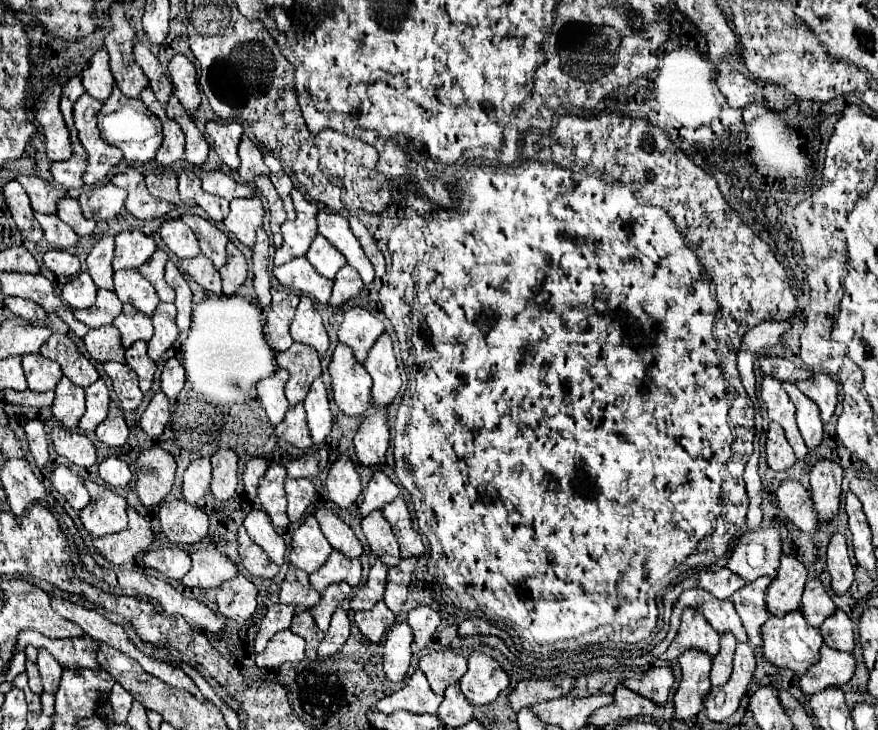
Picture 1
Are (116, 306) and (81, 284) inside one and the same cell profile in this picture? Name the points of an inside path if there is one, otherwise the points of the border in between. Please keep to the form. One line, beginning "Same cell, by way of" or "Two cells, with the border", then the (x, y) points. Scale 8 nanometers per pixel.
Two cells, with the border (74, 311), (94, 306), (96, 302), (98, 289)

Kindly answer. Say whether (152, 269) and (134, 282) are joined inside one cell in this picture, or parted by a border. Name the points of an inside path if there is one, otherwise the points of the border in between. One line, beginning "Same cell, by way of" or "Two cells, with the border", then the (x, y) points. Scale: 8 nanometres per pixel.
Two cells, with the border (138, 269), (138, 271), (150, 282), (150, 285), (155, 289), (155, 292), (159, 295), (160, 302)

